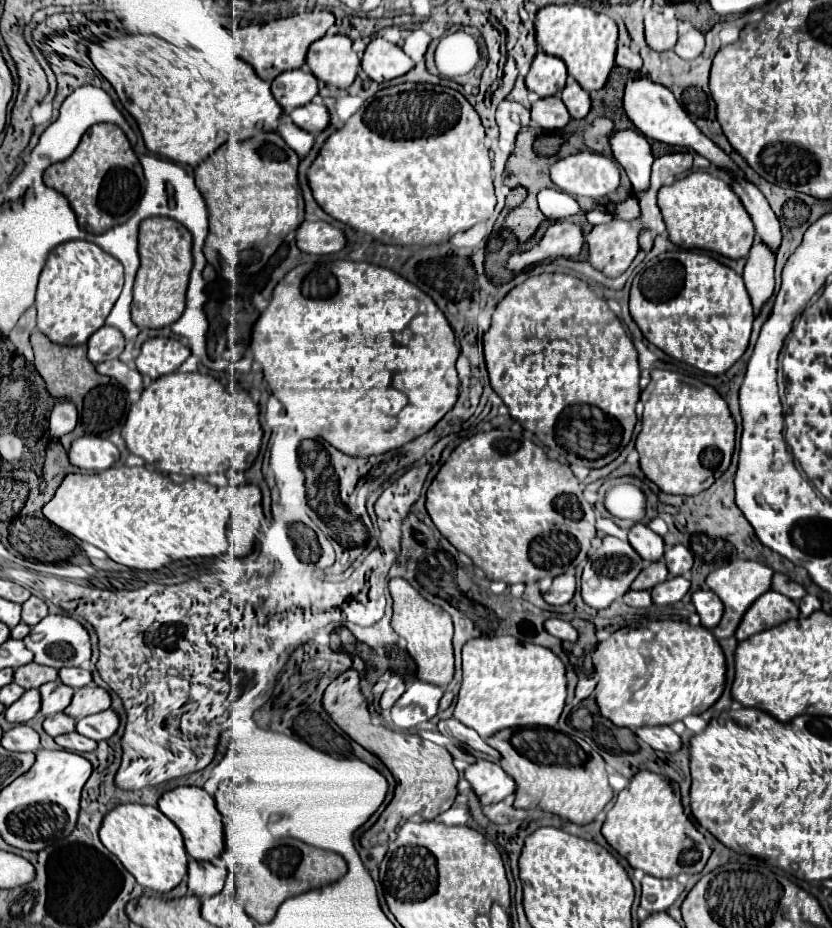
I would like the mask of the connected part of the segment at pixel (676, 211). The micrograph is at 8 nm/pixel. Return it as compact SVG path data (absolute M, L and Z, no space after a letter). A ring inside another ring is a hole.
M693 172L681 180L675 180L673 184L665 184L659 190L659 208L661 208L663 220L667 224L669 240L681 248L703 248L703 250L723 254L727 258L743 258L749 254L749 250L753 246L755 228L753 228L753 222L749 220L749 214L745 212L745 208L739 200L739 196L733 192L733 188L727 182L713 178L711 174Z

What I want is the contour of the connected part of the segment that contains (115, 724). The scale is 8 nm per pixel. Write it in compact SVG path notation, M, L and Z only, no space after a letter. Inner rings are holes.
M105 710L105 712L99 712L99 714L93 714L93 716L85 716L77 722L77 732L87 736L87 738L93 738L95 742L99 740L109 740L117 728L119 728L119 714L115 710Z

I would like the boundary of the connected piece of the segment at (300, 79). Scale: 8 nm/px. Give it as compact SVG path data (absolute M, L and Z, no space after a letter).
M299 68L279 74L271 84L271 92L281 108L291 112L293 108L309 104L319 94L319 84L307 68Z

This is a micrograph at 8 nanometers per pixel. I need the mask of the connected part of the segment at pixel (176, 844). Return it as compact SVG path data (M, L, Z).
M123 804L113 808L99 830L99 838L103 846L115 854L121 864L133 874L137 884L155 892L171 892L187 874L189 856L183 848L179 828L163 816L161 810L155 806L143 804Z

